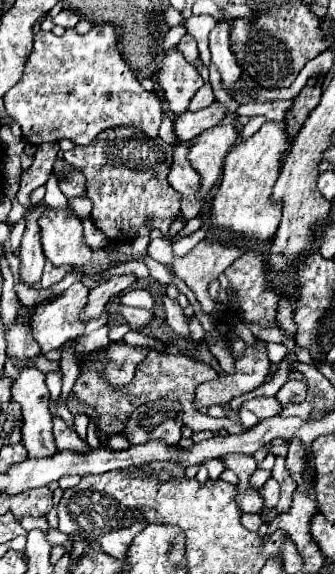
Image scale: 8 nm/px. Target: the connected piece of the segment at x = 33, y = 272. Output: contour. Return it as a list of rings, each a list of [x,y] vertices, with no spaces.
[[[44,205],[36,207],[28,215],[26,233],[20,245],[20,281],[26,285],[34,285],[40,281],[44,263],[46,263],[46,257],[40,245],[40,227],[38,227],[38,217],[42,211],[44,211]]]

